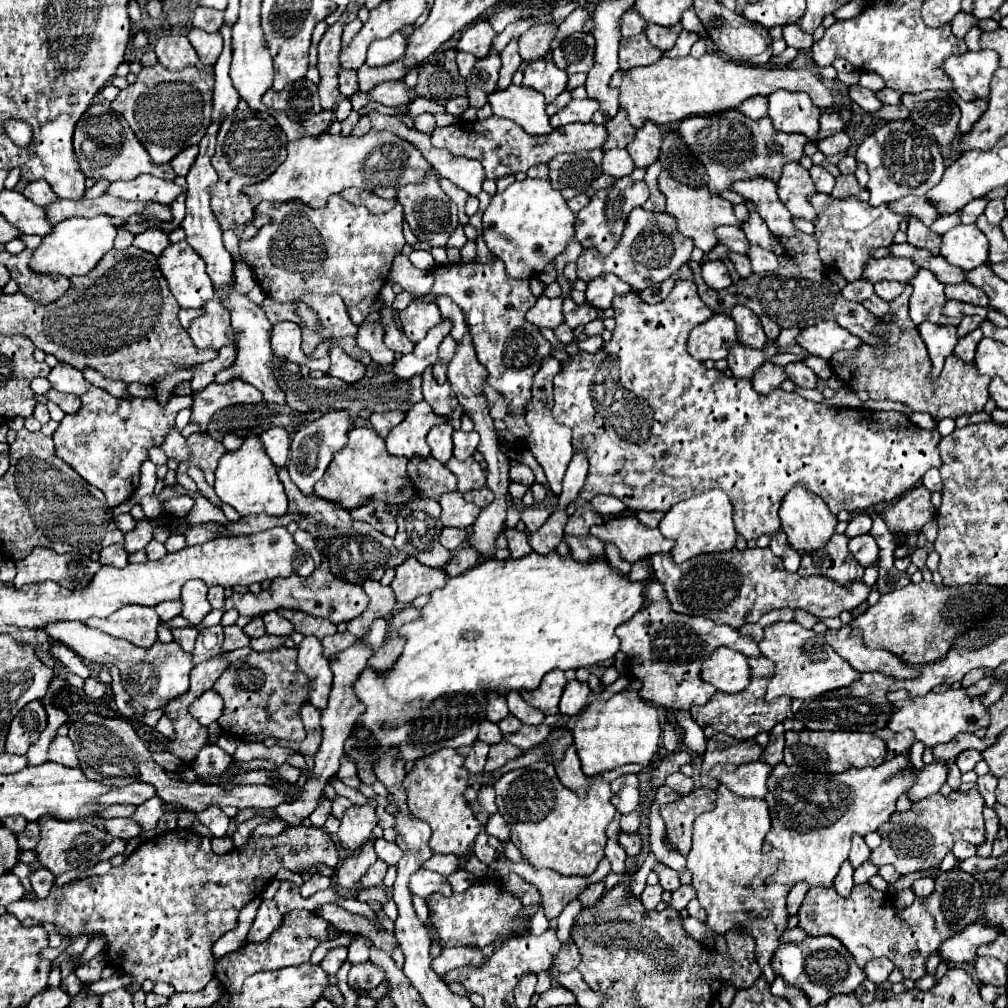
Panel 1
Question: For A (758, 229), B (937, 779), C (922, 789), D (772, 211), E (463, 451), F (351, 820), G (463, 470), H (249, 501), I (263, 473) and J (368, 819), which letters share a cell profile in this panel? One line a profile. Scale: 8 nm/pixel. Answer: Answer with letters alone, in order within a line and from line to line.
A
B C
D
E
F J
G
H I

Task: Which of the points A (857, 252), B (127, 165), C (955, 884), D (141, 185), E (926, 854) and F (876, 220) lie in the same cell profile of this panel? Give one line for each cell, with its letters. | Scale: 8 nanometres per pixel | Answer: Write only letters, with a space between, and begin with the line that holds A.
A F
B
C
D
E

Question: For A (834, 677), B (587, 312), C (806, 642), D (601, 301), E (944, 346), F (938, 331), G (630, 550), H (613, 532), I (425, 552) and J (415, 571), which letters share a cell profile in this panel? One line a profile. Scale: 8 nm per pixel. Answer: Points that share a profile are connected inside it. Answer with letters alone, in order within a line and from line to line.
A C
B
D
E F
G H
I
J

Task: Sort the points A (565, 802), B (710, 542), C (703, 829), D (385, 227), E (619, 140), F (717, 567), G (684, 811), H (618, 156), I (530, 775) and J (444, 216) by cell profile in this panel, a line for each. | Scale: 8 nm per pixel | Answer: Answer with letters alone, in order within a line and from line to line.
A I
B
C
D
E
F
G
H
J

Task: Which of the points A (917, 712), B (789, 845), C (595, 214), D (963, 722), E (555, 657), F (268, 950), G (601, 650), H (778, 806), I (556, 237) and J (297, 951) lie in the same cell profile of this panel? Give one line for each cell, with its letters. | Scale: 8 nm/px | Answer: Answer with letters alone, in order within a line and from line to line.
A D
B H
C
E G
F J
I

